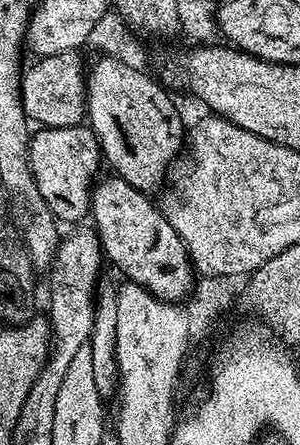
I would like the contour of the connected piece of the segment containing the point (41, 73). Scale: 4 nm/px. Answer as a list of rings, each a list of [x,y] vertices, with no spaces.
[[[75,51],[38,58],[22,70],[19,87],[23,96],[23,110],[32,122],[40,121],[40,126],[60,129],[80,124],[87,108],[87,78],[85,65]]]

